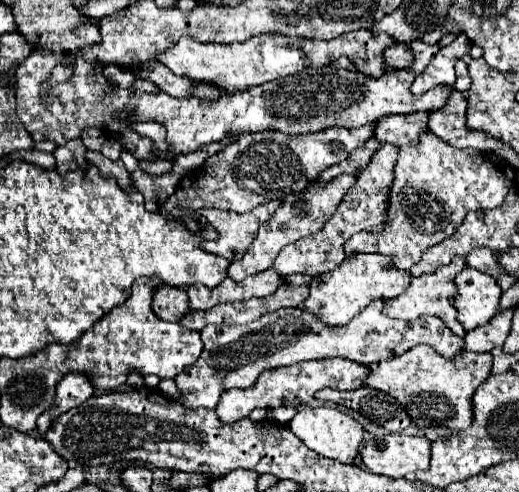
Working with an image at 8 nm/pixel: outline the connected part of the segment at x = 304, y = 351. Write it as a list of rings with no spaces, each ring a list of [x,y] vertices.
[[[384,298],[370,302],[358,316],[354,316],[346,326],[326,326],[316,314],[308,314],[302,308],[282,308],[270,312],[244,326],[206,326],[202,334],[204,350],[196,364],[182,370],[174,380],[178,390],[184,394],[180,400],[184,406],[204,406],[214,408],[224,390],[230,388],[250,388],[264,370],[292,366],[306,360],[322,360],[342,356],[360,364],[374,364],[386,358],[404,354],[418,344],[430,344],[444,358],[456,358],[462,354],[464,346],[458,336],[438,318],[426,316],[416,320],[394,320],[382,314]]]

